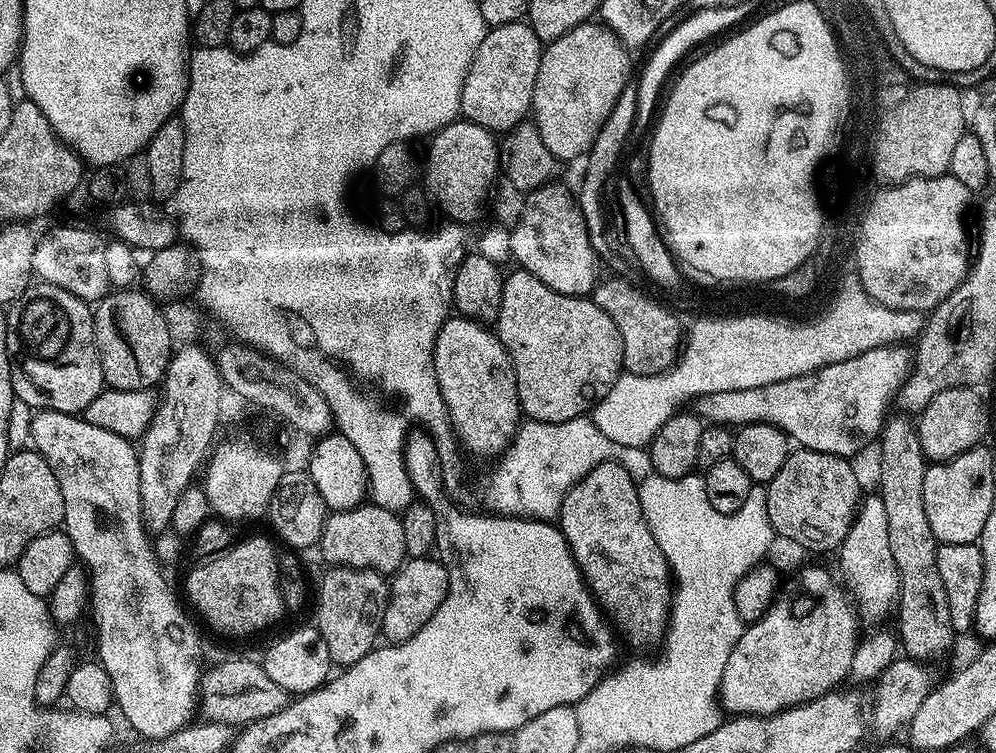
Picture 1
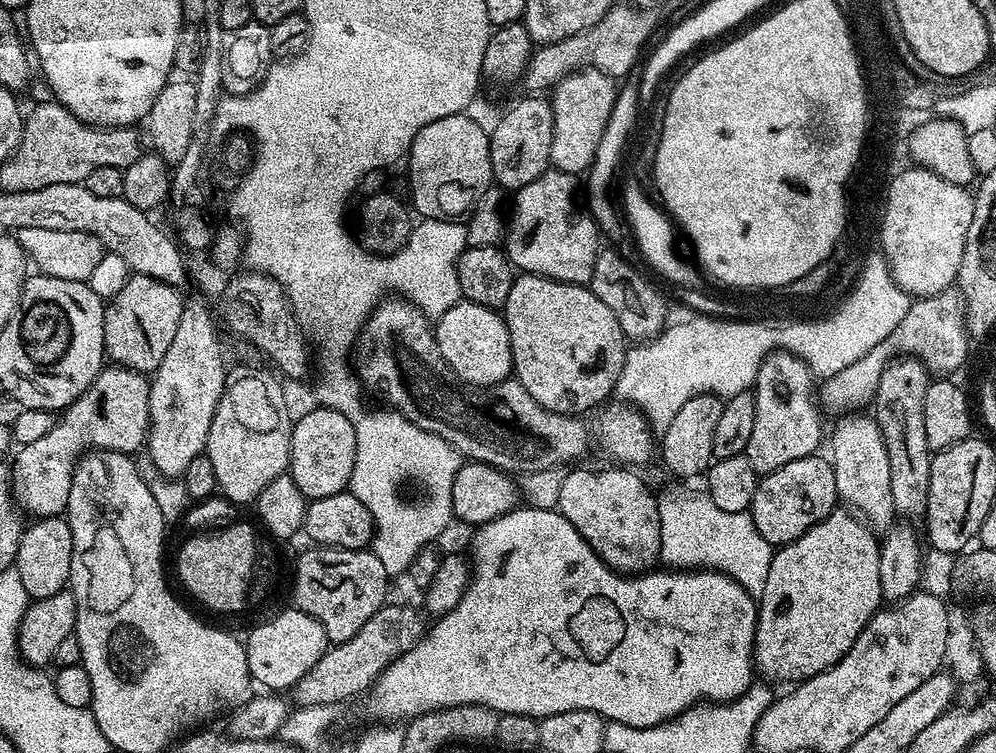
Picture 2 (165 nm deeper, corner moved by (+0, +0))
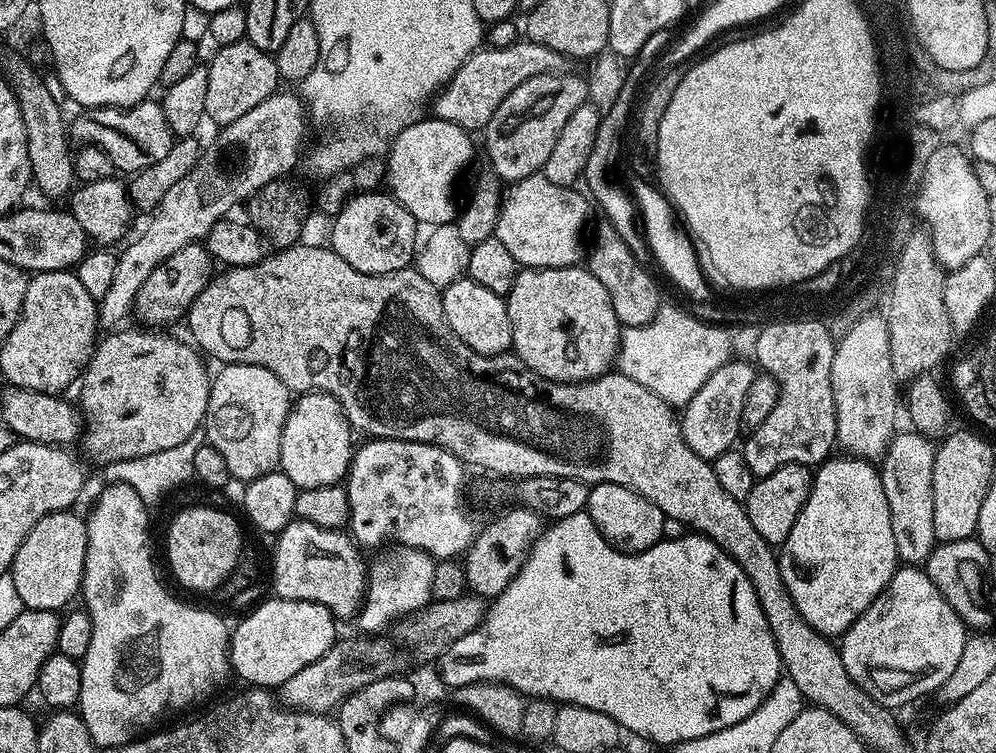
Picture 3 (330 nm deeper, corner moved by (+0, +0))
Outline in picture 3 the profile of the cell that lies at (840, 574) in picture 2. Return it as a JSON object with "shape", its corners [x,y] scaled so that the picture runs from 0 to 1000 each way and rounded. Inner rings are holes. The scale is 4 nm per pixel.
{"shape":[[[832,608],[818,623],[815,633],[815,649],[811,657],[809,672],[805,672],[805,677],[793,704],[793,709],[781,728],[783,761],[787,769],[789,784],[801,810],[801,815],[805,815],[805,821],[818,839],[822,839],[824,845],[832,847],[846,846],[847,841],[851,838],[851,833],[884,793],[884,785],[892,777],[894,768],[902,753],[902,740],[898,725],[898,699],[894,699],[894,672],[890,672],[890,651],[886,651],[886,640],[884,639],[881,618],[862,608],[839,610]]]}

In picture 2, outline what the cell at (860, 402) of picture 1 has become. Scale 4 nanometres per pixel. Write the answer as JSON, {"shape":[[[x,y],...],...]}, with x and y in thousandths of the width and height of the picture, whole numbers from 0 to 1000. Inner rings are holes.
{"shape":[[[959,381],[951,382],[948,388],[943,388],[937,393],[926,393],[917,397],[910,412],[910,422],[906,422],[906,428],[902,428],[902,433],[898,433],[898,444],[894,444],[883,457],[878,459],[878,465],[873,465],[865,475],[861,475],[861,481],[853,481],[853,486],[849,486],[845,491],[841,491],[836,499],[830,501],[826,506],[827,510],[821,515],[821,537],[828,548],[839,547],[838,550],[855,550],[860,546],[862,537],[874,538],[880,529],[882,518],[882,507],[888,495],[888,487],[895,483],[900,474],[923,475],[928,479],[928,487],[936,497],[960,497],[964,487],[968,483],[968,477],[972,473],[972,452],[974,453],[974,442],[968,418],[969,397],[964,392]]]}

